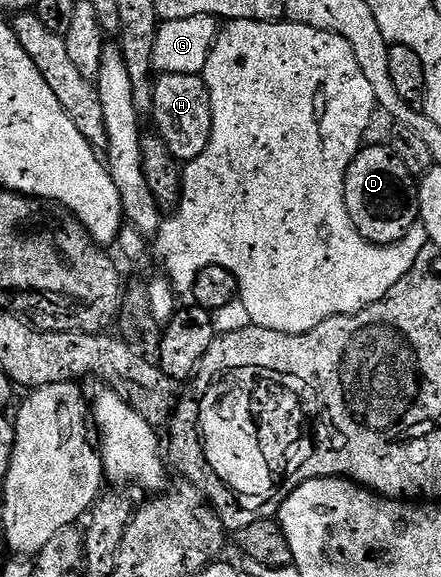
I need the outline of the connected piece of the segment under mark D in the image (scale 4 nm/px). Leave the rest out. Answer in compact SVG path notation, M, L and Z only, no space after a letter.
M364 145L351 162L343 181L345 208L361 236L378 246L400 242L419 222L417 178L401 162L390 145Z

